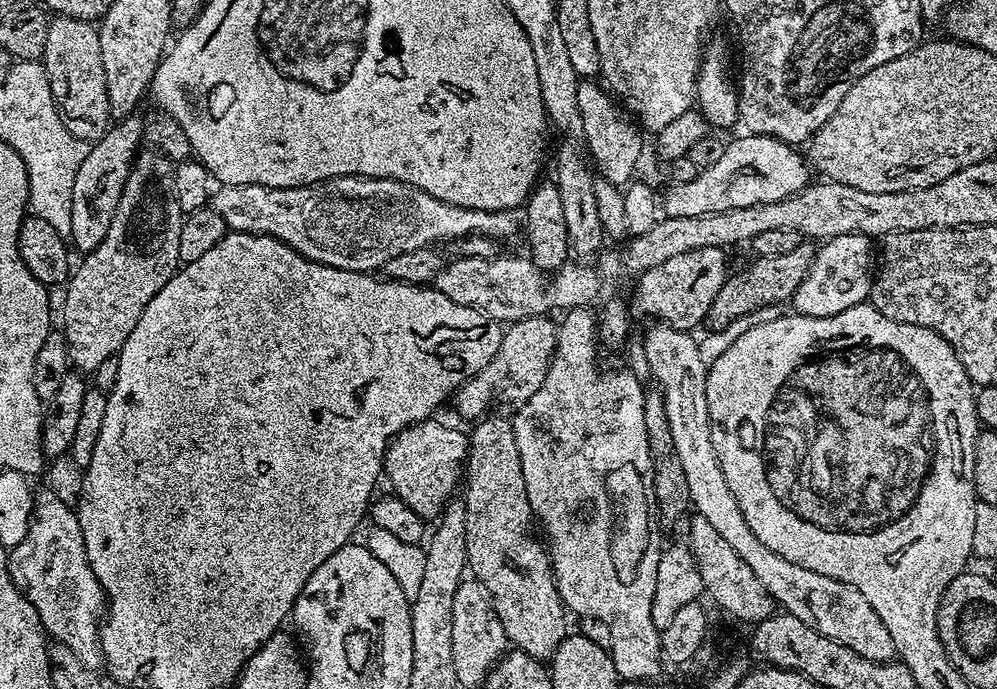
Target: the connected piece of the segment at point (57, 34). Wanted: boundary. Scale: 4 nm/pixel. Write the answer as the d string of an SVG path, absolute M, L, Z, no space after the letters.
M56 16L48 26L42 63L52 82L56 107L60 110L66 130L80 140L101 140L110 131L108 119L113 119L114 113L108 101L106 70L102 66L102 46L97 25L87 20Z

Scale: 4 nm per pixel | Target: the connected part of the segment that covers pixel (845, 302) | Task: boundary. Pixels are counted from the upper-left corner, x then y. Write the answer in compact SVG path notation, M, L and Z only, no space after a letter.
M861 232L842 234L825 240L815 249L815 256L805 280L791 296L795 311L801 316L833 316L850 310L869 299L874 275L873 241Z

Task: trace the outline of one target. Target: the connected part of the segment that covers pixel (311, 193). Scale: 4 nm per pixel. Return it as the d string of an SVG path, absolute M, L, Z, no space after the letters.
M336 176L333 180L323 180L321 184L307 184L297 188L271 188L265 184L225 184L217 187L210 196L210 207L218 214L222 214L222 218L227 222L231 231L252 232L255 236L270 236L273 240L280 240L283 244L289 244L295 252L302 254L307 260L313 260L331 268L341 268L347 272L366 272L369 274L383 269L384 264L390 262L390 258L398 258L398 254L406 254L410 250L418 250L444 242L444 232L448 232L448 208L444 208L445 204L446 202L434 198L434 194L426 194L406 182L374 180L371 176Z

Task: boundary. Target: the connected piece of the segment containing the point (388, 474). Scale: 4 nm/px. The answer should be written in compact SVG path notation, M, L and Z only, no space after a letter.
M436 418L419 420L416 424L411 424L408 428L403 428L392 438L392 443L388 445L388 451L384 454L383 475L386 480L392 483L391 491L399 496L414 514L418 514L421 520L428 522L430 518L439 517L445 511L448 499L452 496L452 491L456 488L456 483L461 483L462 469L465 467L468 458L468 436L460 433L458 429L451 428L448 424L439 424Z

